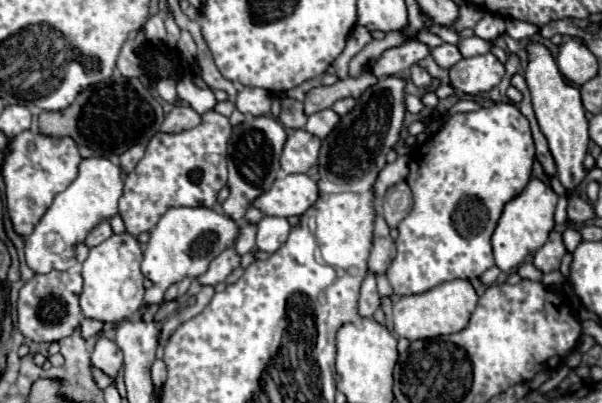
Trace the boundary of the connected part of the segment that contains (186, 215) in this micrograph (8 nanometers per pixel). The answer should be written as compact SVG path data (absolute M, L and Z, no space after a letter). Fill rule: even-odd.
M172 207L168 209L158 225L150 233L150 241L144 249L142 273L154 281L154 287L146 289L144 303L158 305L164 299L166 289L182 277L198 277L208 269L208 263L222 251L232 247L240 235L238 223L208 207Z

